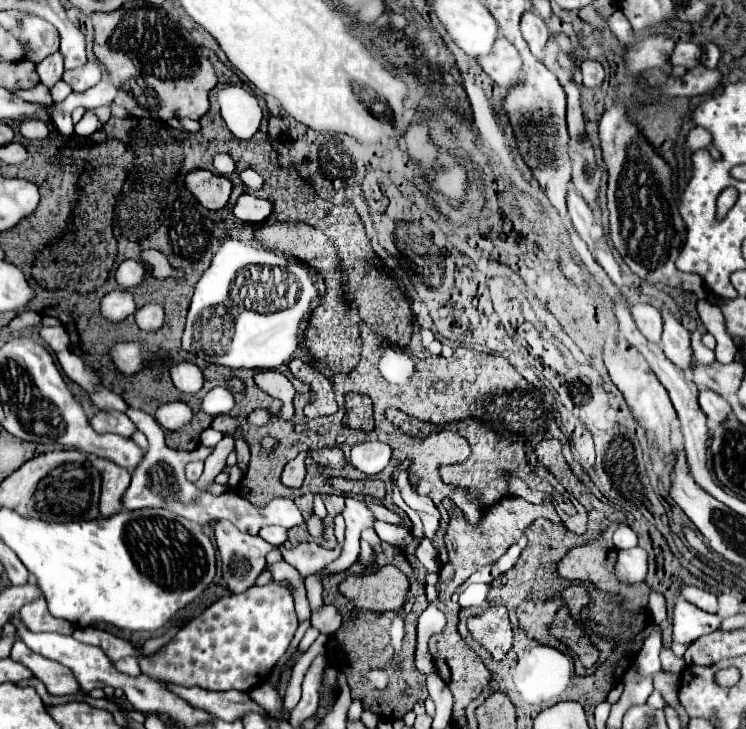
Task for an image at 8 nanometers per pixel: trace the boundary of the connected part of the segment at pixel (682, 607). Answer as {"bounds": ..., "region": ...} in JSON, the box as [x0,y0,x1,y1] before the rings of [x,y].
{"bounds":[673,597,723,645],"region":[[[679,597],[673,611],[673,641],[689,645],[697,641],[701,635],[717,631],[721,621],[723,619],[719,615],[701,611],[683,597]]]}

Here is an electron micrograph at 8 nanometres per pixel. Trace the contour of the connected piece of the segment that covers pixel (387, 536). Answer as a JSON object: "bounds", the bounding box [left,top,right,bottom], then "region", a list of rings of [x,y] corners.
{"bounds":[373,519,407,547],"region":[[[375,519],[373,527],[375,527],[377,535],[381,537],[381,541],[385,541],[385,543],[389,543],[389,545],[393,545],[393,547],[399,547],[399,543],[401,543],[401,541],[405,539],[405,535],[407,535],[407,531],[405,531],[403,527],[397,527],[397,525],[379,521],[379,519]]]}

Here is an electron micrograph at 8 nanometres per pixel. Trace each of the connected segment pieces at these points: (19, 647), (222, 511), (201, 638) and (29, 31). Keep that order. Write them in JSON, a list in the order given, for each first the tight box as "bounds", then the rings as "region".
[{"bounds":[11,641,81,695],"region":[[[15,641],[13,651],[11,651],[11,659],[19,661],[27,669],[31,669],[31,673],[39,681],[43,681],[43,685],[47,687],[47,691],[51,695],[77,695],[81,691],[71,669],[67,669],[65,665],[59,665],[53,659],[33,653],[23,641]]]},{"bounds":[123,409,255,535],"region":[[[127,409],[127,417],[137,425],[141,433],[145,433],[149,441],[149,449],[139,463],[139,469],[133,473],[133,481],[123,497],[123,503],[127,509],[143,509],[143,507],[173,507],[173,513],[197,523],[197,525],[209,525],[213,521],[227,519],[231,521],[239,531],[255,535],[255,505],[249,501],[243,501],[243,497],[235,493],[225,493],[221,497],[209,495],[199,491],[193,483],[185,479],[185,465],[191,461],[203,461],[213,449],[211,447],[197,447],[193,451],[179,451],[179,449],[169,449],[165,445],[165,435],[161,425],[147,413],[139,409]]]},{"bounds":[139,581,299,691],"region":[[[273,581],[265,587],[251,587],[239,595],[227,595],[217,599],[211,607],[207,607],[199,617],[191,619],[167,645],[163,645],[157,653],[139,657],[141,673],[175,683],[175,685],[199,685],[209,691],[251,691],[259,685],[259,679],[268,676],[278,660],[287,651],[287,641],[293,639],[299,625],[293,607],[293,597],[287,587]]]},{"bounds":[17,15,60,63],"region":[[[23,15],[21,17],[21,31],[17,37],[23,43],[27,43],[29,59],[33,63],[43,61],[47,55],[55,53],[60,45],[57,29],[49,21],[41,19],[37,15]]]}]

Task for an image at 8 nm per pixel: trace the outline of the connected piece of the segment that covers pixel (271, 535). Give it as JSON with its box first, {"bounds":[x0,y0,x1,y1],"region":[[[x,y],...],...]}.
{"bounds":[259,526,287,545],"region":[[[265,526],[260,530],[259,536],[268,543],[279,545],[287,540],[287,530],[280,526]]]}

